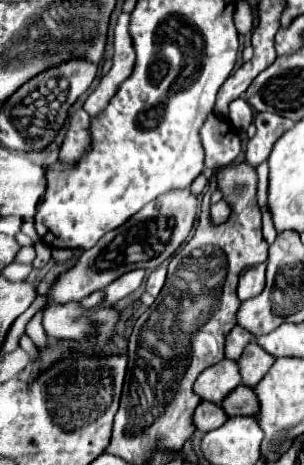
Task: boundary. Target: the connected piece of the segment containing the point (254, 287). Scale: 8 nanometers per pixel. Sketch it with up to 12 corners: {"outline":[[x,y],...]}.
{"outline":[[265,262],[241,274],[239,300],[255,298],[265,286]]}

